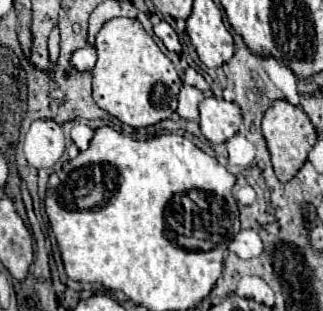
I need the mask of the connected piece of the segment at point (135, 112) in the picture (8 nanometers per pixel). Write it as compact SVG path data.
M115 17L97 33L97 63L93 69L93 99L107 113L131 127L155 125L169 119L177 109L181 79L175 65L157 47L137 19Z

